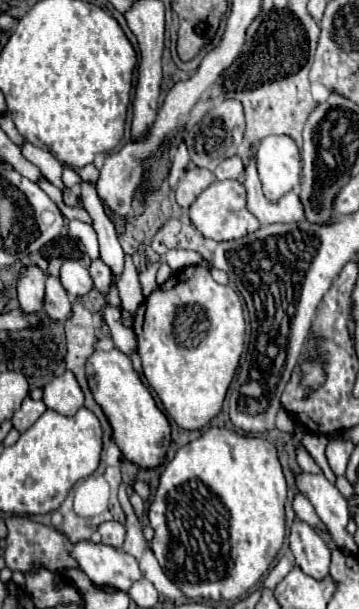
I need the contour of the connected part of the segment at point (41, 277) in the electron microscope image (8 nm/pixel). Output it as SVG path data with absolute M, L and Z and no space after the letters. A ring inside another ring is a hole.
M35 264L21 268L19 280L17 280L17 294L19 294L19 304L23 310L27 312L43 310L45 278L47 278L45 272Z

